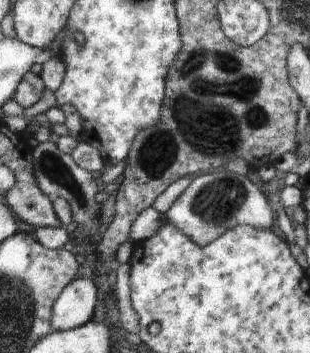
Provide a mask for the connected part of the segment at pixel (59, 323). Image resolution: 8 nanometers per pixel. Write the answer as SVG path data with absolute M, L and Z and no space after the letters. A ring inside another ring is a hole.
M81 277L74 279L65 286L53 303L53 332L72 330L89 322L98 303L94 281Z

